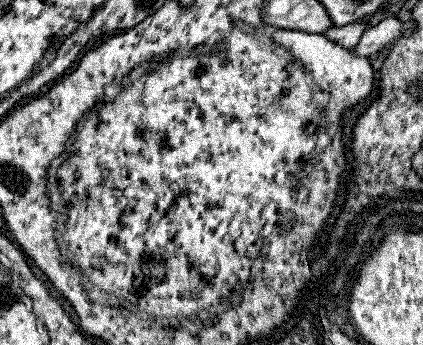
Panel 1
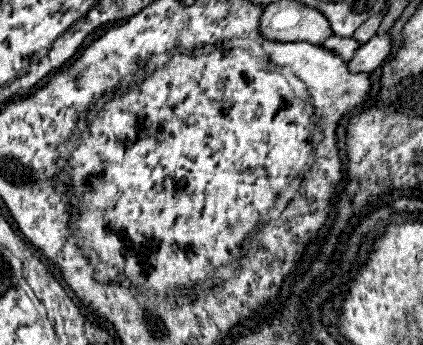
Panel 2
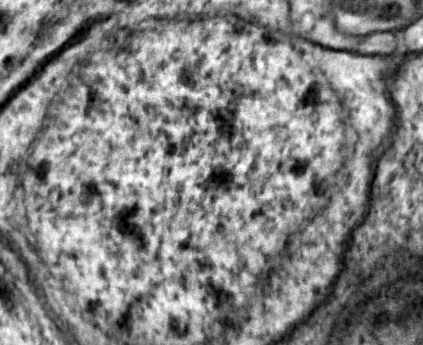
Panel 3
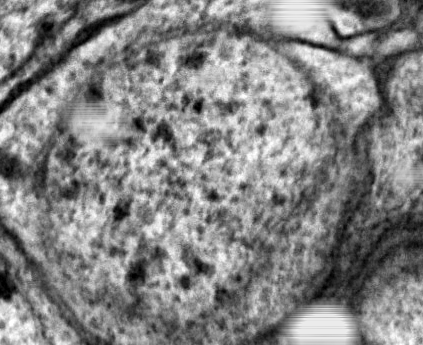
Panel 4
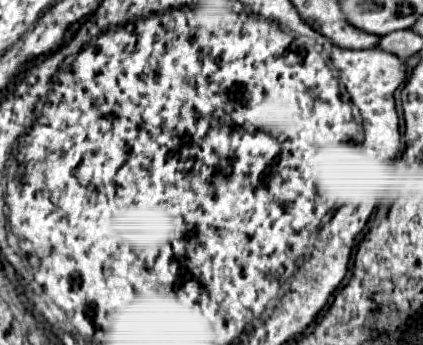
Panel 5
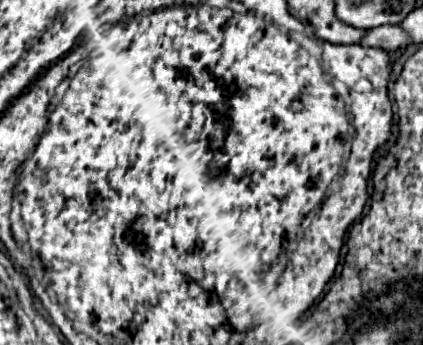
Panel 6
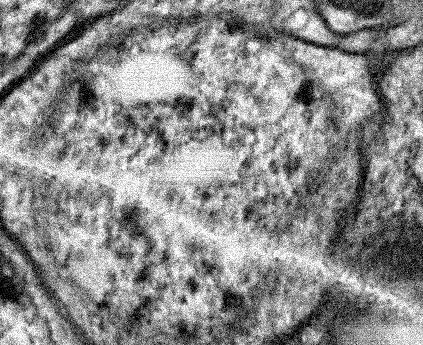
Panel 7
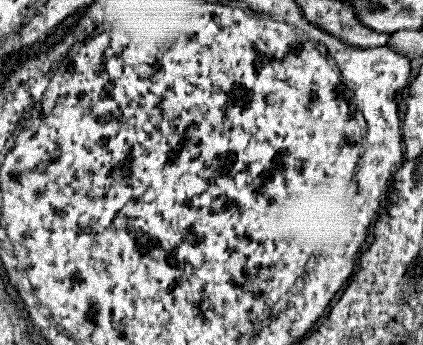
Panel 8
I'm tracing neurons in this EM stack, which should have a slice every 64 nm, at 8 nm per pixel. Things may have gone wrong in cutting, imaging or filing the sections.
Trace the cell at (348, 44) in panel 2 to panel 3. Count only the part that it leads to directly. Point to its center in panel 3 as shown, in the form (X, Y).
(382, 44)

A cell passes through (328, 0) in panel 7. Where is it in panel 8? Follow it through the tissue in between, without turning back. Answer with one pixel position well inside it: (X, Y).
(385, 11)

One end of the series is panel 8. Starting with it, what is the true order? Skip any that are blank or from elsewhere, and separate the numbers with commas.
8, 5, 6, 3, 7, 4, 1, 2

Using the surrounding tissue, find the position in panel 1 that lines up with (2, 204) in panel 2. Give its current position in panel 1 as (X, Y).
(5, 216)

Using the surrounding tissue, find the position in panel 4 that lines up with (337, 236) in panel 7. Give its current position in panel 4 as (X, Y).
(345, 238)

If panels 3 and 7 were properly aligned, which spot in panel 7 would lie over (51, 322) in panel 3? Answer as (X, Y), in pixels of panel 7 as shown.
(59, 325)

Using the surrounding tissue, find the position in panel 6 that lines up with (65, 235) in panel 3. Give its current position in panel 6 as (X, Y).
(69, 241)

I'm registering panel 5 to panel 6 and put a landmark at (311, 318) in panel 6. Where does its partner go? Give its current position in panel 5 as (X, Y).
(316, 324)

